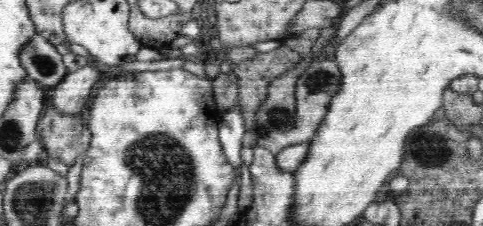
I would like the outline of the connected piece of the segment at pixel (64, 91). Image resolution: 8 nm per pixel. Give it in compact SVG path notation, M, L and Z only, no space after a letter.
M86 64L85 66L71 72L54 86L53 104L59 109L70 110L70 113L77 113L85 106L91 87L103 78L104 73L97 67Z

